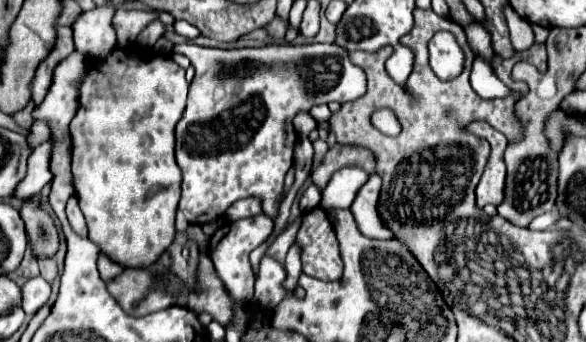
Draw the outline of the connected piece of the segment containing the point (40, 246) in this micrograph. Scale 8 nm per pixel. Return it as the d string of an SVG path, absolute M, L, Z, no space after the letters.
M40 195L28 199L20 211L26 233L32 243L32 251L36 257L52 257L58 251L58 231L48 213L44 213L40 207Z

